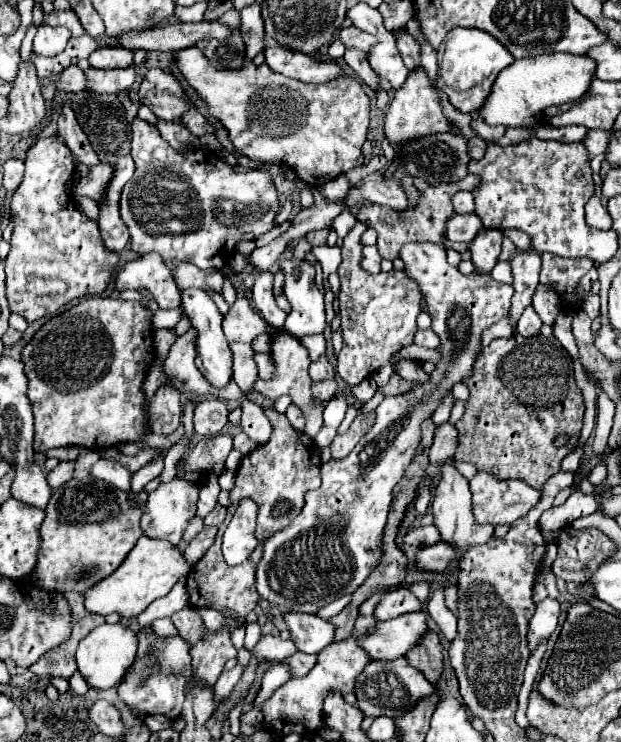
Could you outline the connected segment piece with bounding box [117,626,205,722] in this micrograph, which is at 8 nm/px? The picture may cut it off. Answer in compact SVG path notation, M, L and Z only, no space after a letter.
M149 626L139 630L137 636L139 636L139 652L133 666L129 666L125 678L117 686L119 698L141 714L163 714L173 722L181 716L185 688L193 684L205 686L191 674L191 656L189 656L191 646L181 636L159 638Z

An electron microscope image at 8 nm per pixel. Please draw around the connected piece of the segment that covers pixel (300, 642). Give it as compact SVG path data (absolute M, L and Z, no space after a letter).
M283 612L283 620L291 632L291 640L301 652L317 654L321 652L321 648L333 642L335 628L319 616L303 612Z

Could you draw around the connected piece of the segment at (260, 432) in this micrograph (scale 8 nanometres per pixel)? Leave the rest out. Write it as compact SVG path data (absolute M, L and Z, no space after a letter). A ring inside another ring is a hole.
M247 398L241 402L241 410L243 410L243 418L241 418L242 431L257 444L265 444L271 436L271 424L267 420L267 416L263 414L263 408L249 402ZM247 412L253 414L247 418Z

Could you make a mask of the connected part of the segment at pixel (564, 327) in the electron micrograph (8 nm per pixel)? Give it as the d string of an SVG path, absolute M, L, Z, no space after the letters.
M561 312L561 314L557 316L555 324L553 324L553 334L555 334L555 338L563 344L563 348L565 348L573 358L577 358L577 356L579 356L579 350L575 338L573 338L573 334L571 334L571 318L573 318L571 312Z

